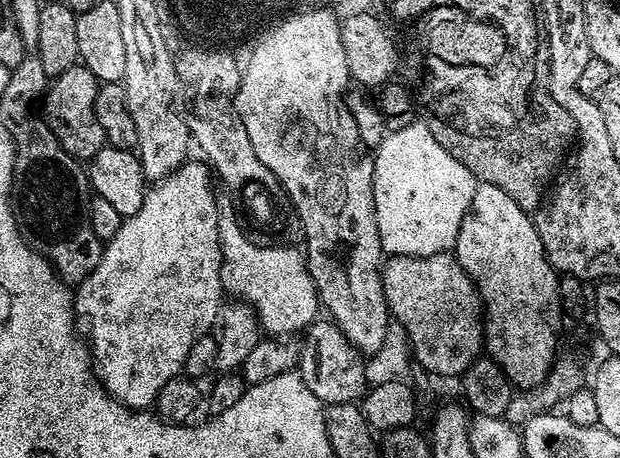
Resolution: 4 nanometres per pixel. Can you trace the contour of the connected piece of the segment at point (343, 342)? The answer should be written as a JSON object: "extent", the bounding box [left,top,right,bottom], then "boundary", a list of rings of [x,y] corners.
{"extent":[296,318,367,406],"boundary":[[[318,318],[305,329],[300,340],[300,355],[296,365],[302,381],[316,394],[323,406],[338,403],[353,404],[367,391],[366,364],[363,353],[329,319]]]}

